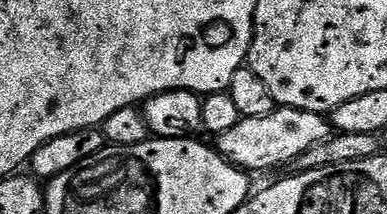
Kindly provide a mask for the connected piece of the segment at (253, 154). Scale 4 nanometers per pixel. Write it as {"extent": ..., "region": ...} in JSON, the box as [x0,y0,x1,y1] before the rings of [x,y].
{"extent":[218,107,330,171],"region":[[[276,107],[272,113],[262,115],[261,117],[243,117],[234,127],[230,127],[230,131],[219,134],[218,151],[223,155],[231,165],[237,169],[245,171],[253,171],[252,169],[276,169],[279,165],[288,166],[294,163],[298,155],[302,155],[306,151],[310,151],[310,147],[314,147],[318,143],[322,143],[330,135],[330,121],[323,113],[315,113],[314,111],[302,111],[301,109],[286,109]]]}

